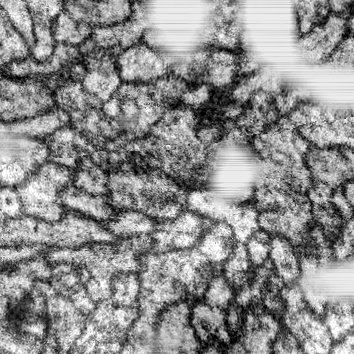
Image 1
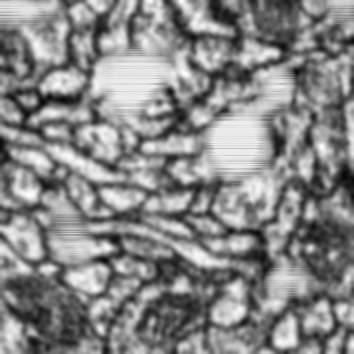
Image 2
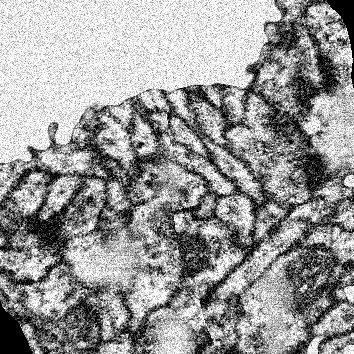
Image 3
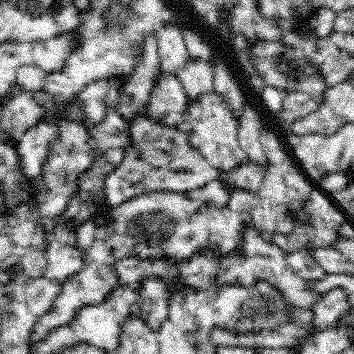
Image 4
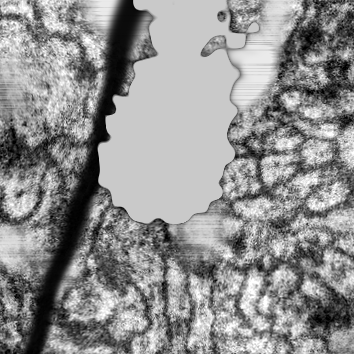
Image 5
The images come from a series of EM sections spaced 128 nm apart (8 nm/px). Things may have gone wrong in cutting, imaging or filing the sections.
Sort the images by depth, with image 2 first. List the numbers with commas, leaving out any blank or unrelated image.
2, 3, 4, 1, 5

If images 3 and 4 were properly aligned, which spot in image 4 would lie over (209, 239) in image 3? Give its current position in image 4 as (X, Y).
(195, 215)

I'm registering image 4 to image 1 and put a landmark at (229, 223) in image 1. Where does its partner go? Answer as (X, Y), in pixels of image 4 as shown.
(250, 197)

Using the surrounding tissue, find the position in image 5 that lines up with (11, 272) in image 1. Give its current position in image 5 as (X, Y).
(346, 265)

